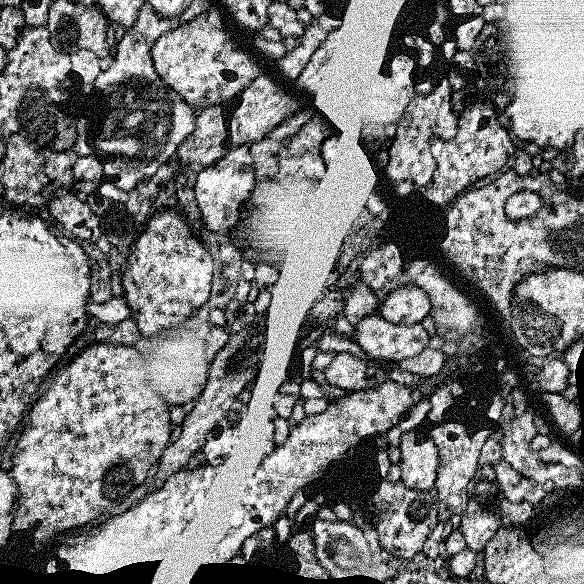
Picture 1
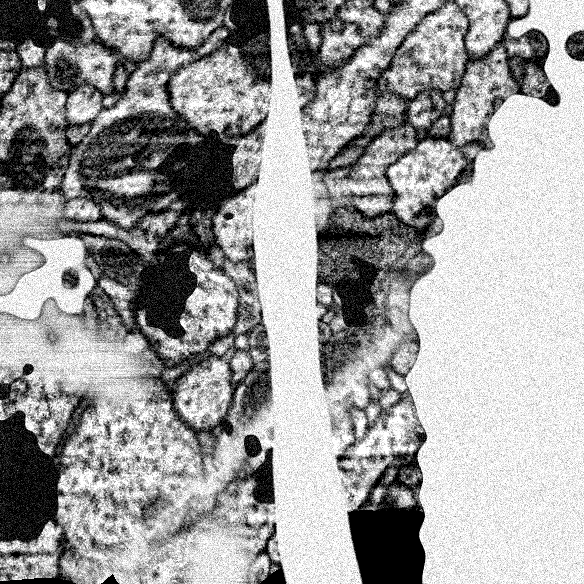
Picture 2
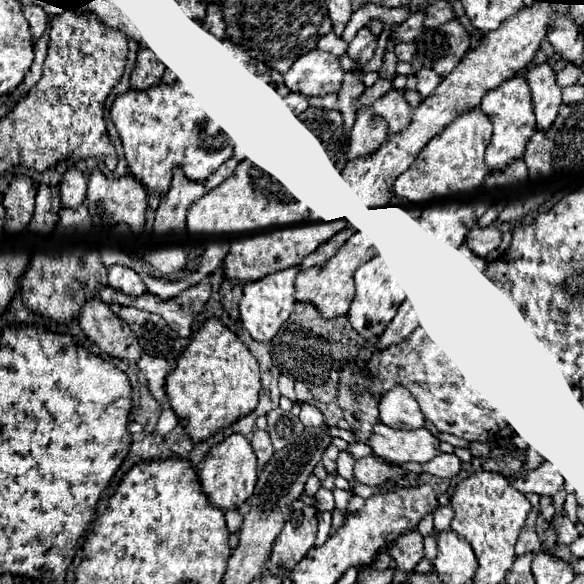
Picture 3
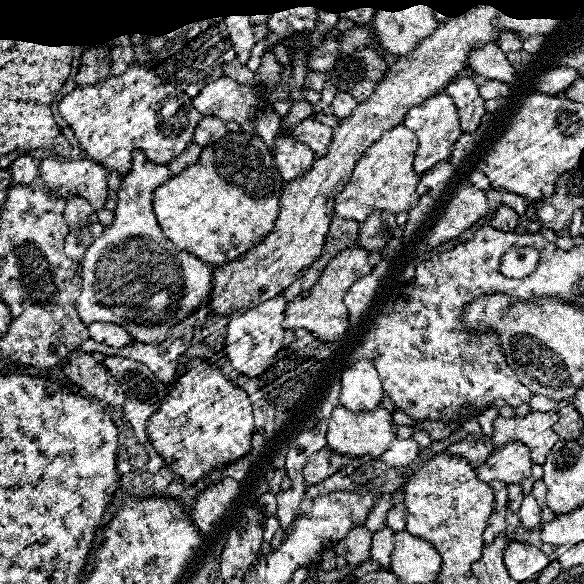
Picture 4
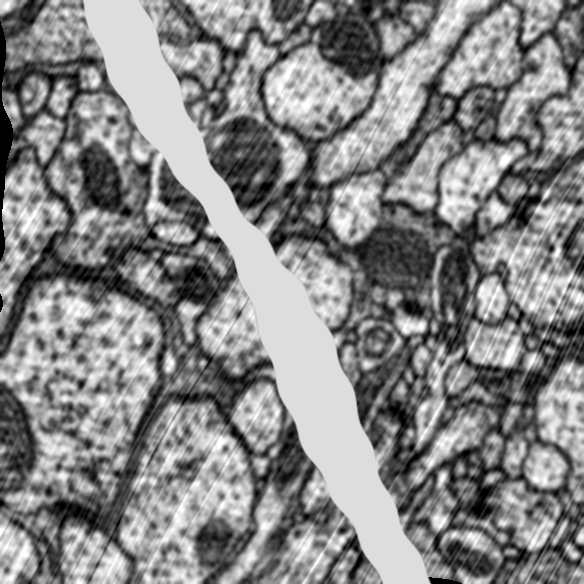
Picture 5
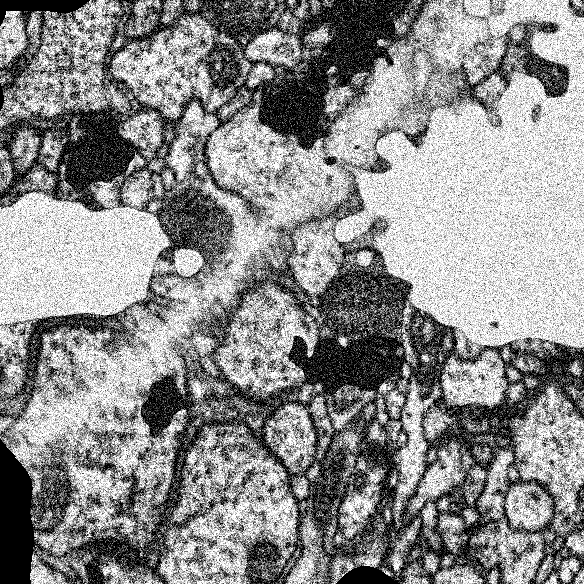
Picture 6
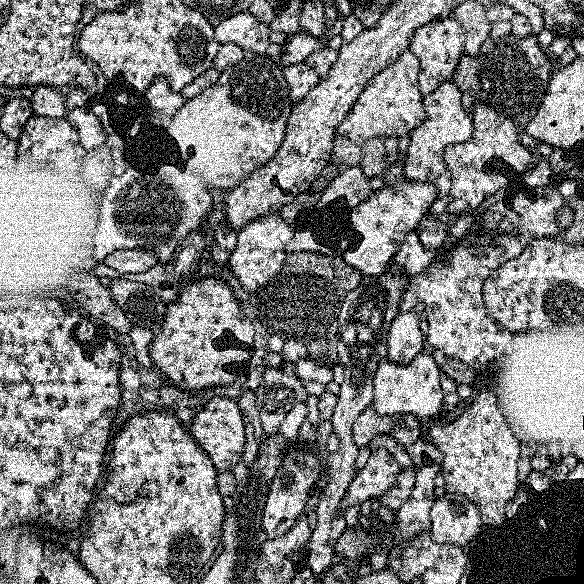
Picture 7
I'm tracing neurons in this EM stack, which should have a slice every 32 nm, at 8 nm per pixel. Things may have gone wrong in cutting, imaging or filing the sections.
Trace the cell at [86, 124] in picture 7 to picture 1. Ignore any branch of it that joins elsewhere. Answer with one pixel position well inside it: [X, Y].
[86, 67]

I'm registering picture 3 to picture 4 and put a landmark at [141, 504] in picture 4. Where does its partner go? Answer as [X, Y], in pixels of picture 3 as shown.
[149, 464]

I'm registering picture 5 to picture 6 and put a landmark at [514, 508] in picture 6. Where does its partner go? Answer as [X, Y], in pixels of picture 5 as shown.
[532, 471]

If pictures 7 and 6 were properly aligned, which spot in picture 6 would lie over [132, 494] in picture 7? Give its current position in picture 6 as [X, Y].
[206, 503]

